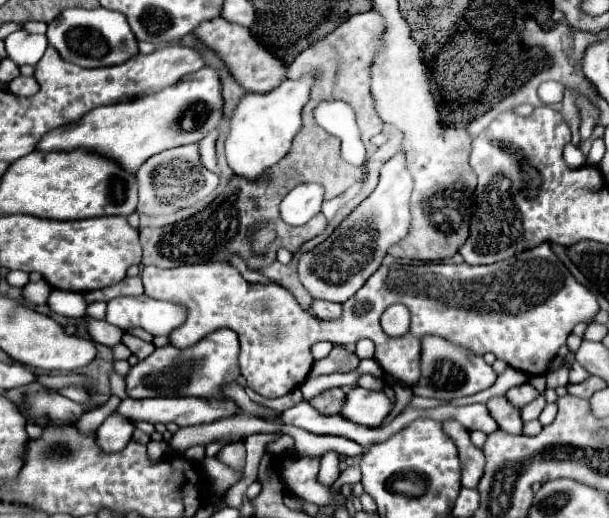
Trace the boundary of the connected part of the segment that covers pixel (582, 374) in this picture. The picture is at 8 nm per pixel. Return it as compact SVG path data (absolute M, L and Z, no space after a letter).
M574 361L572 367L570 367L570 383L580 383L580 381L584 381L588 377L590 377L590 373L580 363Z

